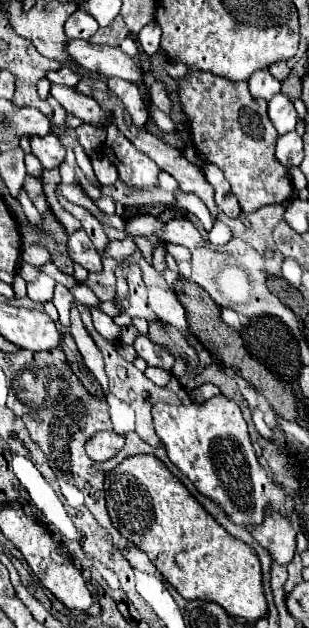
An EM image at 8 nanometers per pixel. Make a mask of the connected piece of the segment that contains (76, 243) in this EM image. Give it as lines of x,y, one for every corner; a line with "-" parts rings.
76,230
70,238
68,238
68,254
72,258
72,262
80,264
82,268
86,268
88,272
100,272
102,270
102,262
100,262
100,254
96,252
96,248
92,246
88,234
84,234
84,230

